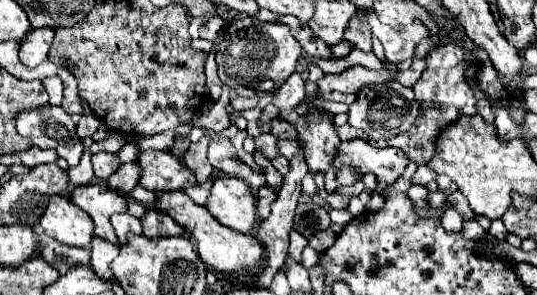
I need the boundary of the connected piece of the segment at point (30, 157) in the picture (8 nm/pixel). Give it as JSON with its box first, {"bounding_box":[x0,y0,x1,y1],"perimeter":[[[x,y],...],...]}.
{"bounding_box":[17,146,59,168],"perimeter":[[[31,146],[29,150],[23,150],[17,154],[21,164],[27,166],[27,168],[33,168],[33,166],[39,166],[39,164],[47,164],[47,162],[57,162],[59,156],[55,150],[41,150],[37,146]]]}

